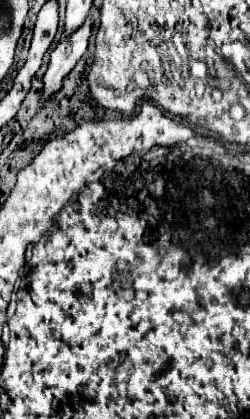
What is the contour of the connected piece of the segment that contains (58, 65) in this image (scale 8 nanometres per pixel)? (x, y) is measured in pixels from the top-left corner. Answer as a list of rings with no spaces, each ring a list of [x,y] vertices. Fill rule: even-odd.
[[[87,17],[79,29],[75,29],[71,35],[63,37],[57,43],[57,47],[51,53],[47,73],[43,77],[43,97],[49,97],[55,91],[59,91],[63,77],[85,55],[87,41],[89,41],[89,35],[91,35],[91,27],[93,27],[93,21],[91,21],[91,17]]]

